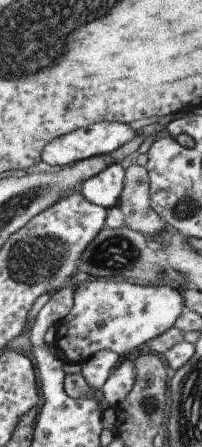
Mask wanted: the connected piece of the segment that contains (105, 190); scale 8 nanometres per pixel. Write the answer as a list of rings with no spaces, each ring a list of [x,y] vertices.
[[[112,163],[98,173],[95,177],[89,178],[82,185],[81,195],[89,203],[101,206],[104,209],[116,206],[124,188],[125,170],[120,164]]]

